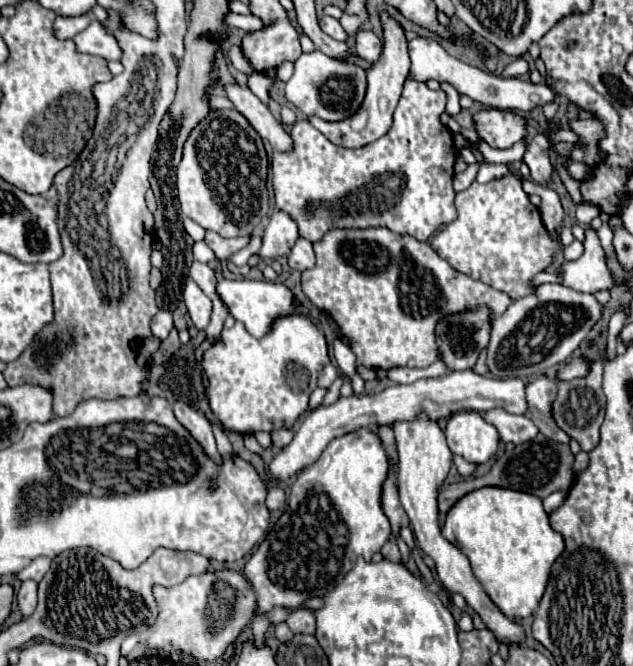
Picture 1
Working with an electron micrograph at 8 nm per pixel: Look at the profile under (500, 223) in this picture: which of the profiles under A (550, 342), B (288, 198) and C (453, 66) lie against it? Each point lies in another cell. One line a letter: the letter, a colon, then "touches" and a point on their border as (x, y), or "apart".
A: touches (523, 295)
B: touches (451, 221)
C: apart

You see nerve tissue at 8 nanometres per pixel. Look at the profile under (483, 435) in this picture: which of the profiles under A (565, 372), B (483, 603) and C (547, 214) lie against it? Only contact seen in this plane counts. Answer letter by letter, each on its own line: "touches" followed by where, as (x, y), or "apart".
A: apart
B: touches (448, 444)
C: apart

